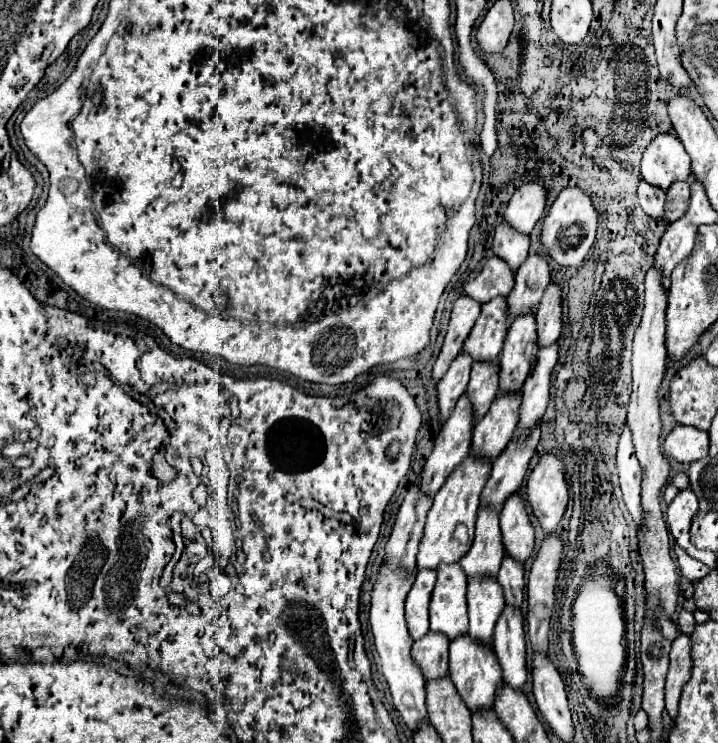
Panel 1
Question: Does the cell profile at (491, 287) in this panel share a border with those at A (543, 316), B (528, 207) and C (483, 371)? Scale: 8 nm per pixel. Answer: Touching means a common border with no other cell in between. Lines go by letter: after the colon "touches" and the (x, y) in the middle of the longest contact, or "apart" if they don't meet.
A: apart
B: apart
C: apart

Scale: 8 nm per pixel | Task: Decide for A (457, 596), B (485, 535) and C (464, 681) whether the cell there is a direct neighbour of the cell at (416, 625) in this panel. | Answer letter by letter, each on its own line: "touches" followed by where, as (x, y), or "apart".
A: touches (430, 599)
B: apart
C: apart

